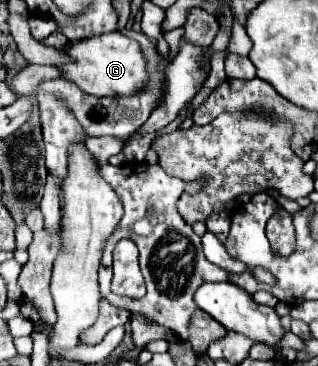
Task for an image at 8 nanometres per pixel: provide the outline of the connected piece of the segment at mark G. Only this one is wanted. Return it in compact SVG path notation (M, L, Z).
M119 31L93 35L81 41L71 41L65 49L61 49L61 53L69 57L67 63L55 65L61 71L61 77L75 83L81 91L89 95L97 97L133 95L147 83L145 57L139 49L139 43L135 39L123 37Z

